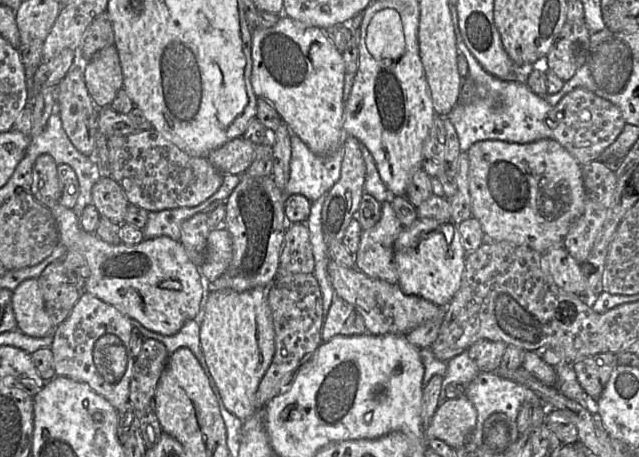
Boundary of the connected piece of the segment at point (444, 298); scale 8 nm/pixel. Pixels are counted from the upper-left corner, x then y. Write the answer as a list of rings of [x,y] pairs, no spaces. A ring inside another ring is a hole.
[[[432,218],[417,219],[410,227],[404,228],[394,242],[394,261],[398,271],[398,285],[405,295],[416,295],[433,302],[441,308],[446,308],[461,286],[462,275],[465,269],[467,251],[461,243],[458,225],[453,221],[439,221]]]

